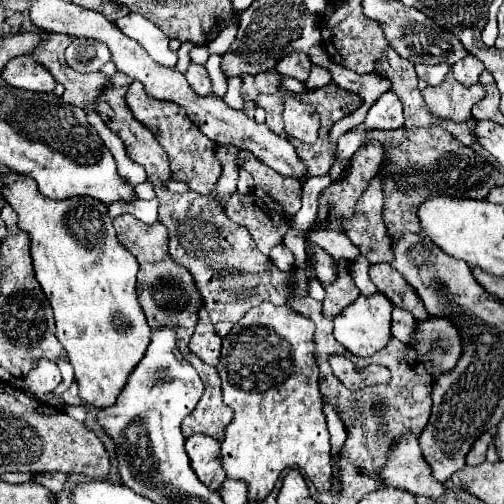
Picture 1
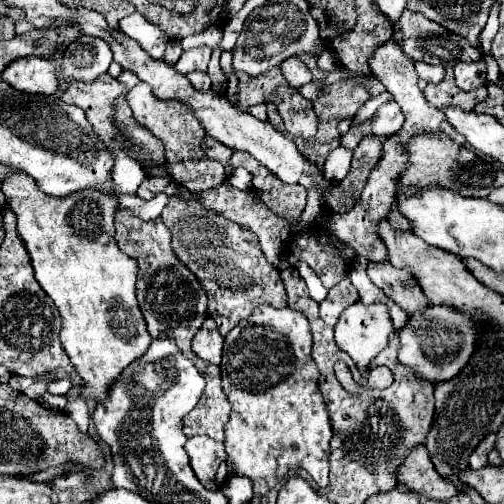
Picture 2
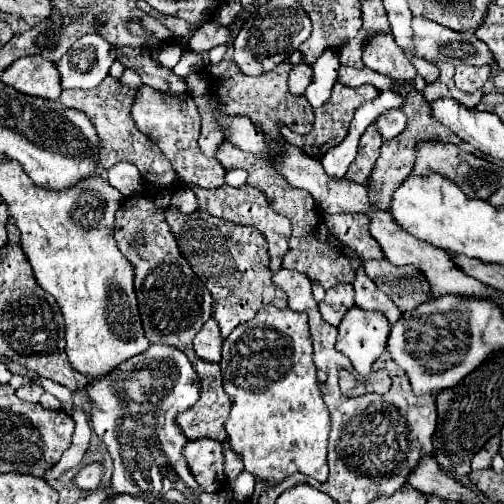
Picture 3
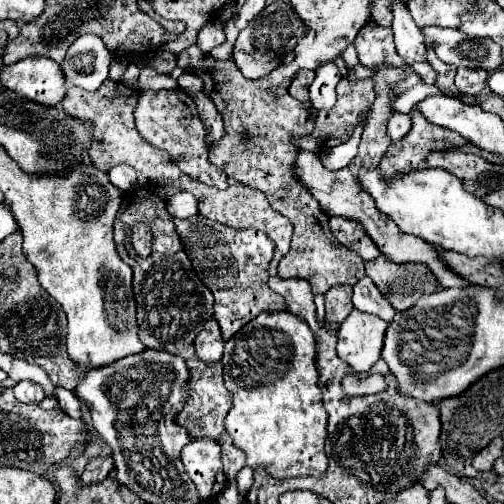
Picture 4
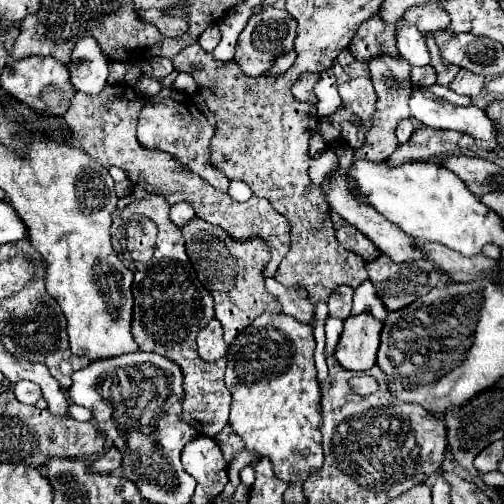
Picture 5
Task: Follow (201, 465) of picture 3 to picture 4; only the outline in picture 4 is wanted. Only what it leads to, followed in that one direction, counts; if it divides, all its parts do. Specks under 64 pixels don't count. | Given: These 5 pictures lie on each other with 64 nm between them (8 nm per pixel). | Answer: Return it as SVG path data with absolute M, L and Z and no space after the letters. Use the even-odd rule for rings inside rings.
M194 438L182 448L182 464L198 486L200 500L214 500L226 486L220 444L212 438Z

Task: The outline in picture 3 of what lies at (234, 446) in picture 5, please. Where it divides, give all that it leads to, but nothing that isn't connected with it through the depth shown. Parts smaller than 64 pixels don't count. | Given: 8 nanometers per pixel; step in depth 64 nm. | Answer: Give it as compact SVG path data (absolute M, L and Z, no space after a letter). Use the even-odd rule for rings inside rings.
M224 440L224 474L226 478L232 482L236 480L236 476L244 470L244 464L240 460L240 456L236 456L236 452L232 452L228 448L228 440Z

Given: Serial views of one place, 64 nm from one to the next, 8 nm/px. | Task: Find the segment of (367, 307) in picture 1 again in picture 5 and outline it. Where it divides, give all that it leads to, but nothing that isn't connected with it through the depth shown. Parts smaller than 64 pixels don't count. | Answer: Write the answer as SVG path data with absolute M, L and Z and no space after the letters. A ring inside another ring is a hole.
M358 314L346 318L334 354L338 364L352 372L370 370L376 364L380 330L382 320L376 320L372 314Z

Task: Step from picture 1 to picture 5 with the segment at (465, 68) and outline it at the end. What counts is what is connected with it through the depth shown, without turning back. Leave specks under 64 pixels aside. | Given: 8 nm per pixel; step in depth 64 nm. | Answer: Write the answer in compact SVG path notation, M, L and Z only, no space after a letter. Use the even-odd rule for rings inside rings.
M462 68L462 70L456 74L456 78L452 80L450 90L456 92L456 94L464 94L464 96L476 98L476 96L482 92L484 82L486 82L484 76L476 76L476 74L472 74L472 72L468 72L468 70Z

